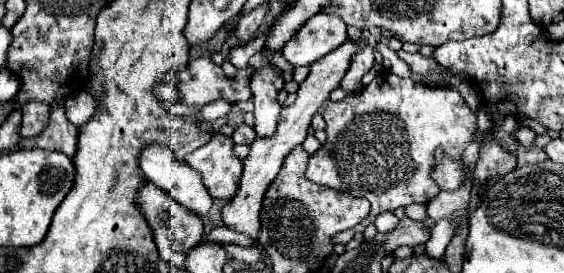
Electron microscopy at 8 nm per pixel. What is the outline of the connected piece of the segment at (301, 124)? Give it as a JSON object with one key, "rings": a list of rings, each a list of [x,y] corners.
{"rings":[[[344,42],[338,50],[326,54],[326,58],[320,58],[318,62],[314,62],[312,68],[310,68],[308,78],[298,88],[296,102],[292,106],[282,108],[276,132],[272,136],[268,136],[268,138],[256,138],[256,142],[250,144],[250,154],[242,160],[244,172],[242,172],[242,178],[240,178],[240,190],[222,208],[222,218],[224,218],[224,224],[228,228],[244,232],[244,234],[250,234],[256,240],[258,230],[260,230],[260,208],[262,208],[262,198],[264,198],[266,190],[270,188],[270,184],[278,176],[282,160],[286,158],[286,154],[290,154],[290,150],[294,150],[294,146],[300,146],[304,142],[304,138],[308,136],[308,128],[310,128],[312,116],[318,112],[322,102],[328,100],[330,92],[340,86],[340,80],[346,74],[350,58],[356,54],[356,50],[358,48],[352,42]]]}

